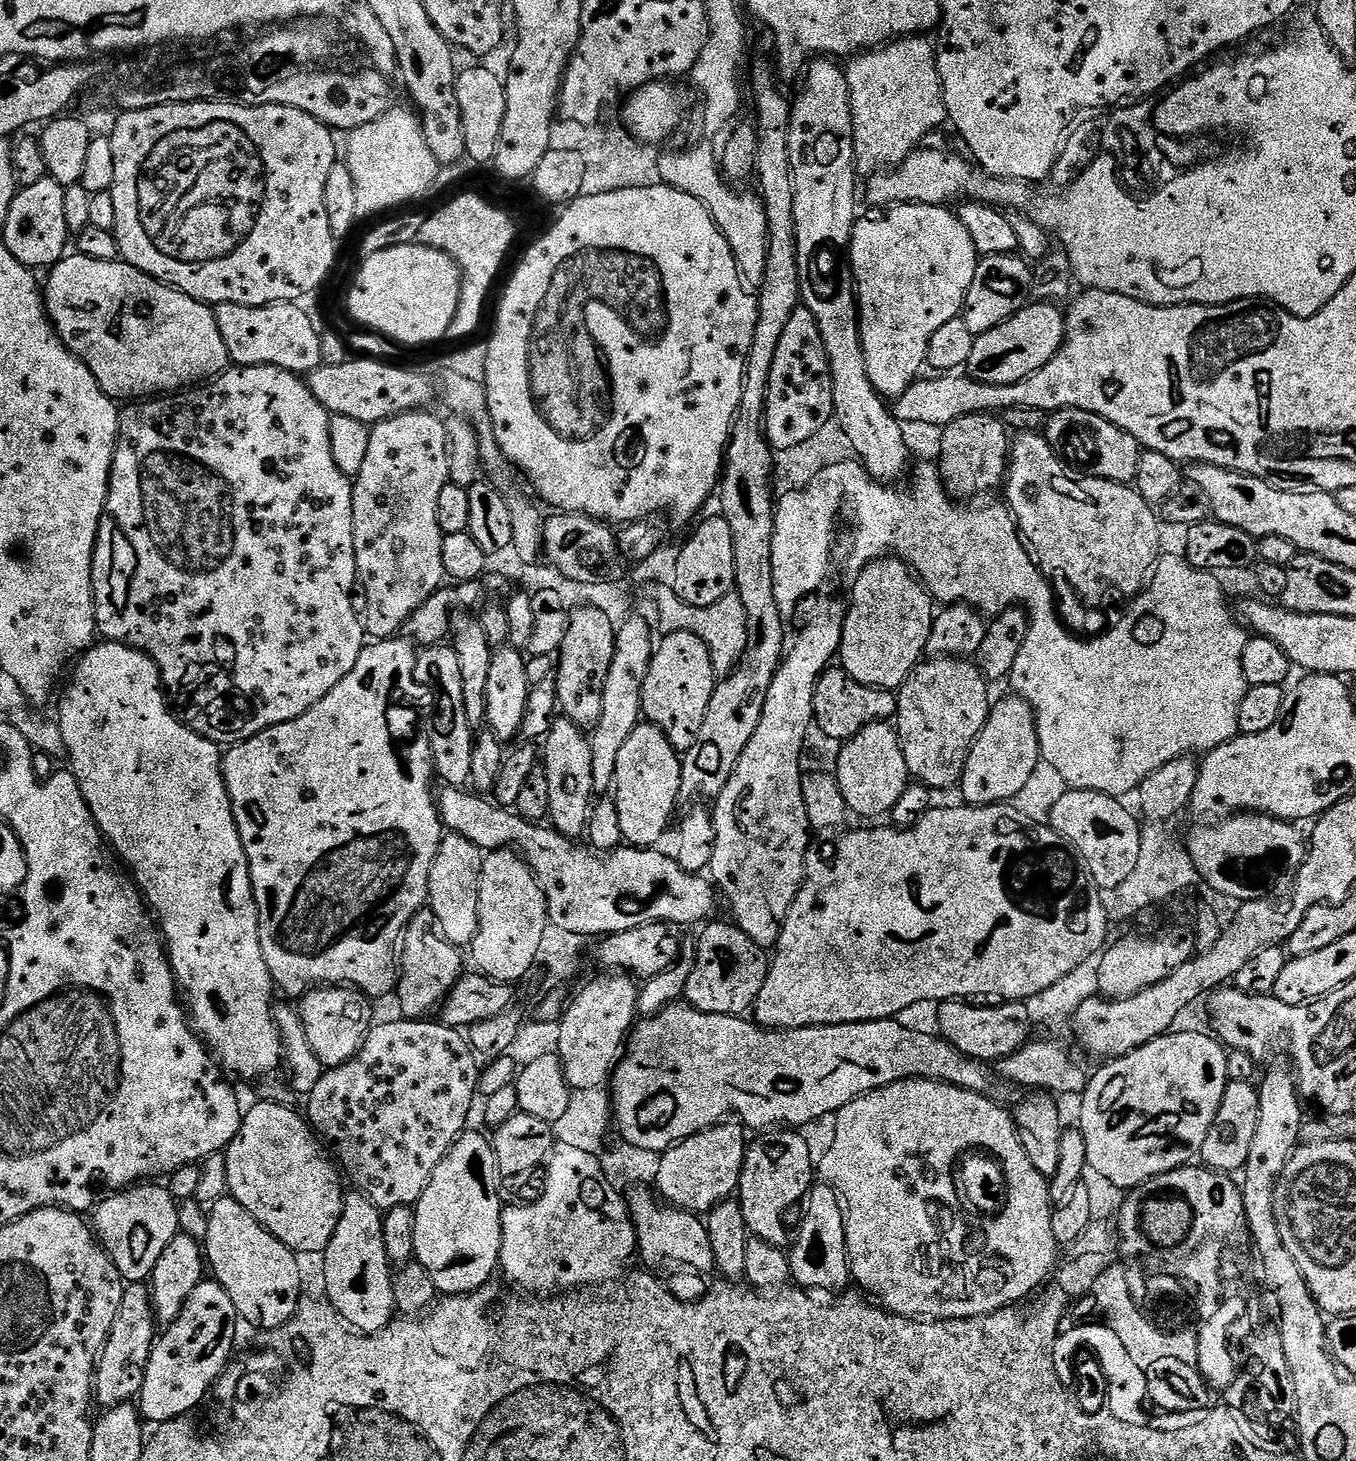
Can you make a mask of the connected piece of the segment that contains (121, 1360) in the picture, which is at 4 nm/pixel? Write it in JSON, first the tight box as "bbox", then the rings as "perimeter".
{"bbox":[94,1283,158,1409],"perimeter":[[[129,1283],[122,1294],[122,1302],[118,1306],[118,1318],[114,1318],[114,1326],[108,1335],[108,1341],[100,1352],[96,1362],[96,1379],[94,1381],[94,1400],[97,1405],[104,1404],[110,1409],[115,1404],[127,1404],[135,1401],[143,1390],[146,1378],[147,1363],[150,1362],[152,1347],[158,1337],[158,1325],[152,1294],[147,1283]]]}

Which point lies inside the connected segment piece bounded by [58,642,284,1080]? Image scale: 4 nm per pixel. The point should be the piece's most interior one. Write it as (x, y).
(156, 788)

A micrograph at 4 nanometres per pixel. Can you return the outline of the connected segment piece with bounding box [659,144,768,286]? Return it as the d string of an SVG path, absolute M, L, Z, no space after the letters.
M700 144L697 148L692 148L689 152L668 152L665 151L660 157L659 169L661 170L661 184L668 184L671 188L682 190L698 202L702 202L710 210L714 222L722 230L726 242L730 242L732 253L736 259L736 264L740 267L740 274L744 278L745 285L759 286L762 278L766 274L766 254L768 253L768 227L766 226L766 210L764 202L759 195L748 192L736 193L731 183L726 182L726 177L722 171L721 161L718 159L718 152L708 144Z

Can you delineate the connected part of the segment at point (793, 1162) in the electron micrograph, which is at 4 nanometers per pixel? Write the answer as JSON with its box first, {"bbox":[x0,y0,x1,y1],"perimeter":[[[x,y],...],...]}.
{"bbox":[738,1130,814,1248],"perimeter":[[[768,1130],[757,1136],[760,1137],[753,1144],[751,1141],[747,1145],[744,1154],[738,1203],[749,1233],[770,1245],[782,1248],[790,1240],[789,1229],[784,1225],[784,1216],[807,1197],[814,1183],[814,1162],[799,1131]]]}

